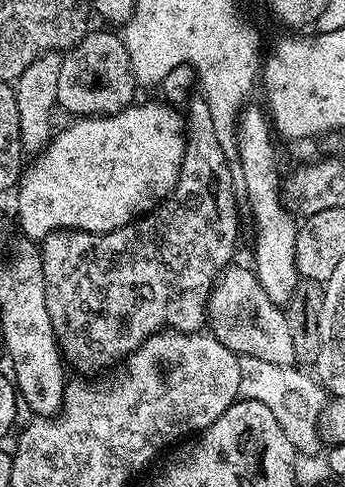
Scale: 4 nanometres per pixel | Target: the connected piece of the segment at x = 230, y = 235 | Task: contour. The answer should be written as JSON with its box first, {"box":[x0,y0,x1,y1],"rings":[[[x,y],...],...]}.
{"box":[40,96,240,370],"rings":[[[202,96],[191,97],[184,106],[184,121],[186,123],[186,148],[184,150],[184,160],[180,166],[180,176],[178,177],[178,183],[173,192],[170,193],[169,198],[165,202],[161,202],[160,205],[154,210],[150,211],[149,214],[133,221],[129,222],[126,226],[122,226],[119,230],[113,230],[107,234],[89,234],[83,230],[53,230],[47,238],[41,239],[40,242],[40,253],[42,256],[42,263],[44,264],[44,276],[46,277],[46,299],[50,302],[50,319],[52,320],[52,328],[54,329],[54,334],[58,338],[58,344],[62,351],[63,359],[71,367],[75,366],[78,370],[106,370],[109,368],[113,362],[121,363],[123,360],[130,357],[139,346],[142,345],[146,339],[150,338],[152,335],[157,334],[169,327],[171,330],[178,330],[182,334],[193,334],[195,332],[201,331],[203,327],[207,325],[208,319],[206,317],[206,302],[210,298],[210,291],[213,290],[215,282],[217,282],[222,271],[226,269],[227,266],[231,265],[235,261],[234,249],[238,246],[238,202],[240,206],[240,198],[238,198],[234,193],[236,193],[236,187],[233,182],[233,172],[231,170],[232,162],[229,157],[226,156],[224,148],[220,146],[220,141],[216,138],[216,130],[213,127],[212,115],[209,111],[209,104],[207,104]]]}

